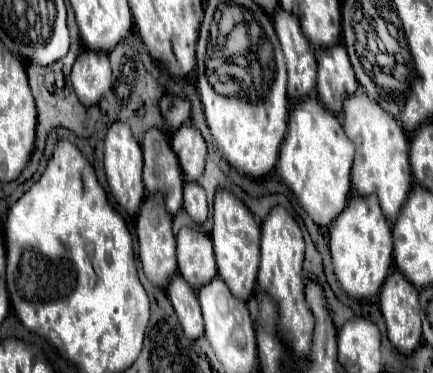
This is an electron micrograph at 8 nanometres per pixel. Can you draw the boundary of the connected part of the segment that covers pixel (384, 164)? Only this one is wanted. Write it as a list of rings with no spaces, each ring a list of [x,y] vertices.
[[[362,88],[344,100],[344,132],[356,146],[352,162],[352,186],[360,196],[378,196],[386,220],[394,220],[412,190],[412,172],[408,168],[408,138],[400,124],[370,100]]]

